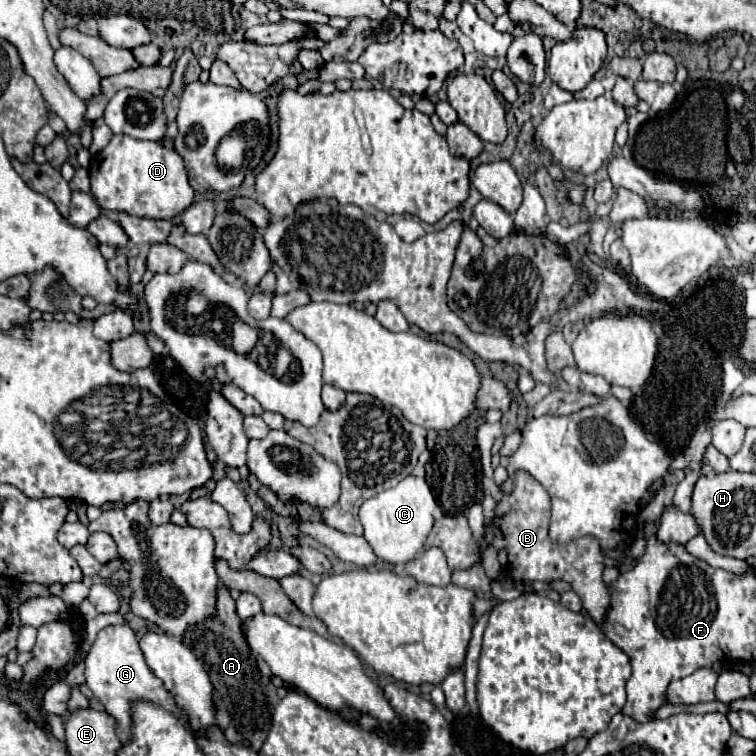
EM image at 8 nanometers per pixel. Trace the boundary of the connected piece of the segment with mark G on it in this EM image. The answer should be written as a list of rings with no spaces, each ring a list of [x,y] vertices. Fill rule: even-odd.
[[[108,625],[102,631],[98,631],[96,641],[92,643],[84,663],[86,685],[102,701],[106,713],[116,719],[116,733],[122,743],[130,739],[130,701],[134,699],[148,699],[160,703],[164,709],[172,711],[178,719],[184,721],[184,715],[180,715],[180,711],[172,707],[172,699],[168,699],[168,691],[164,691],[160,679],[156,679],[156,675],[152,675],[152,671],[148,669],[138,645],[138,637],[128,625]]]

